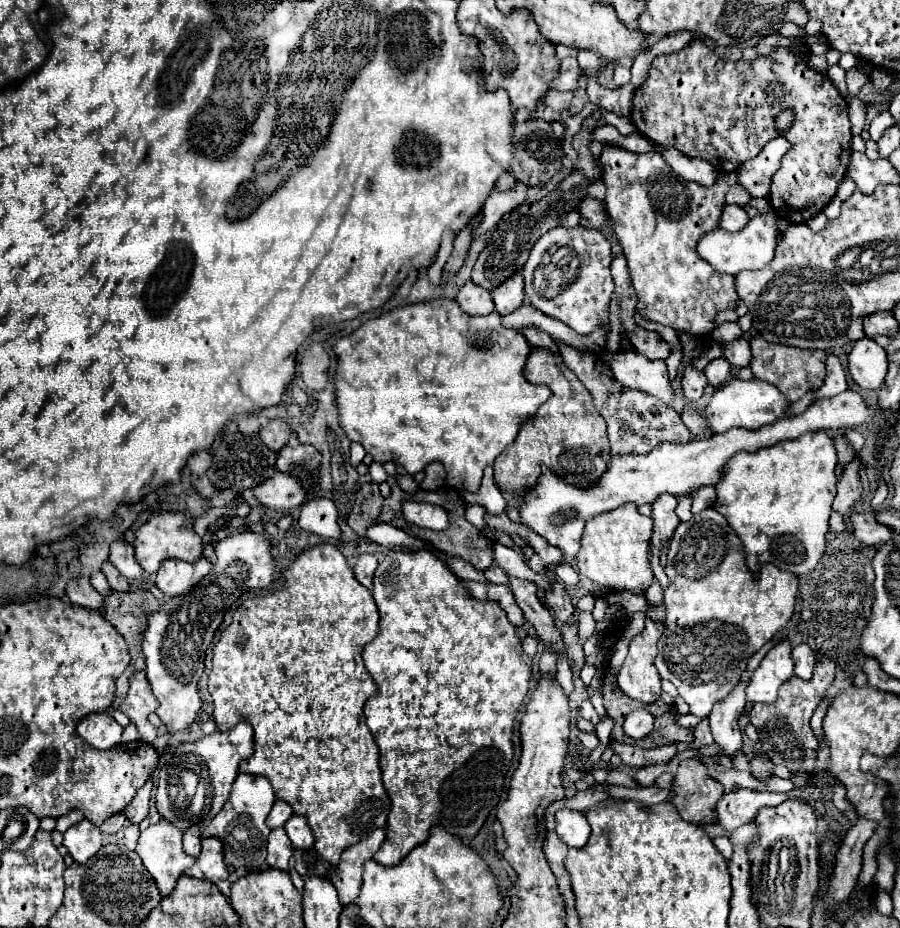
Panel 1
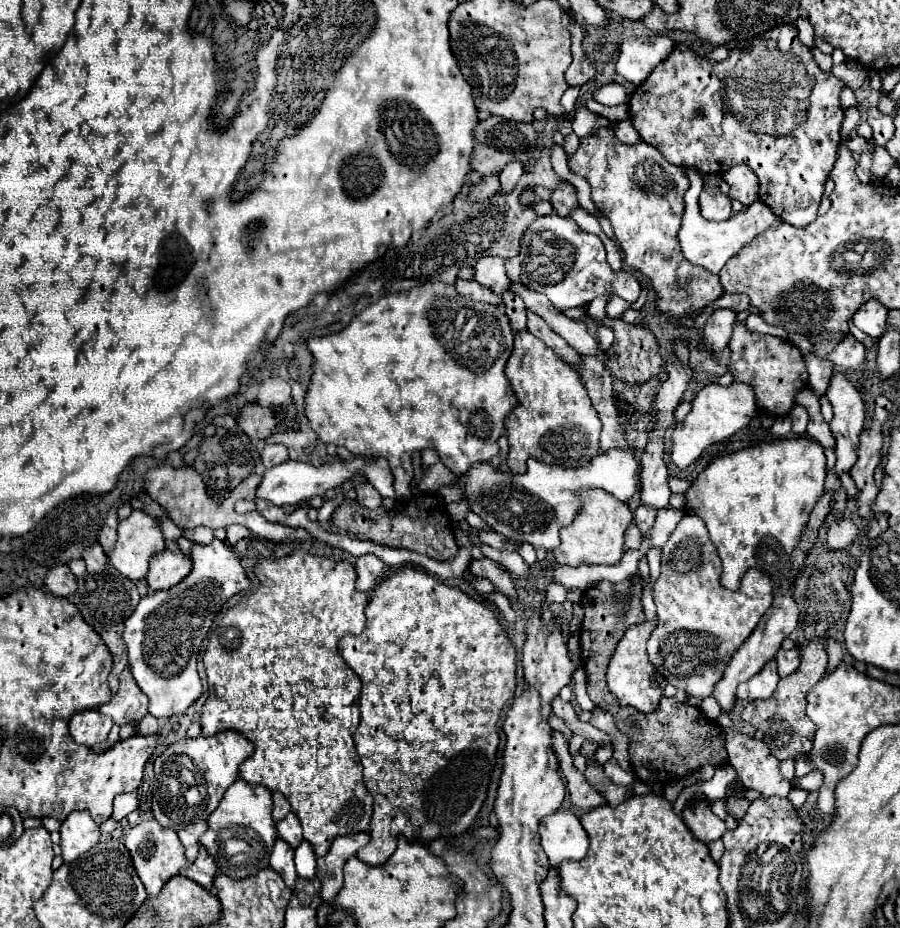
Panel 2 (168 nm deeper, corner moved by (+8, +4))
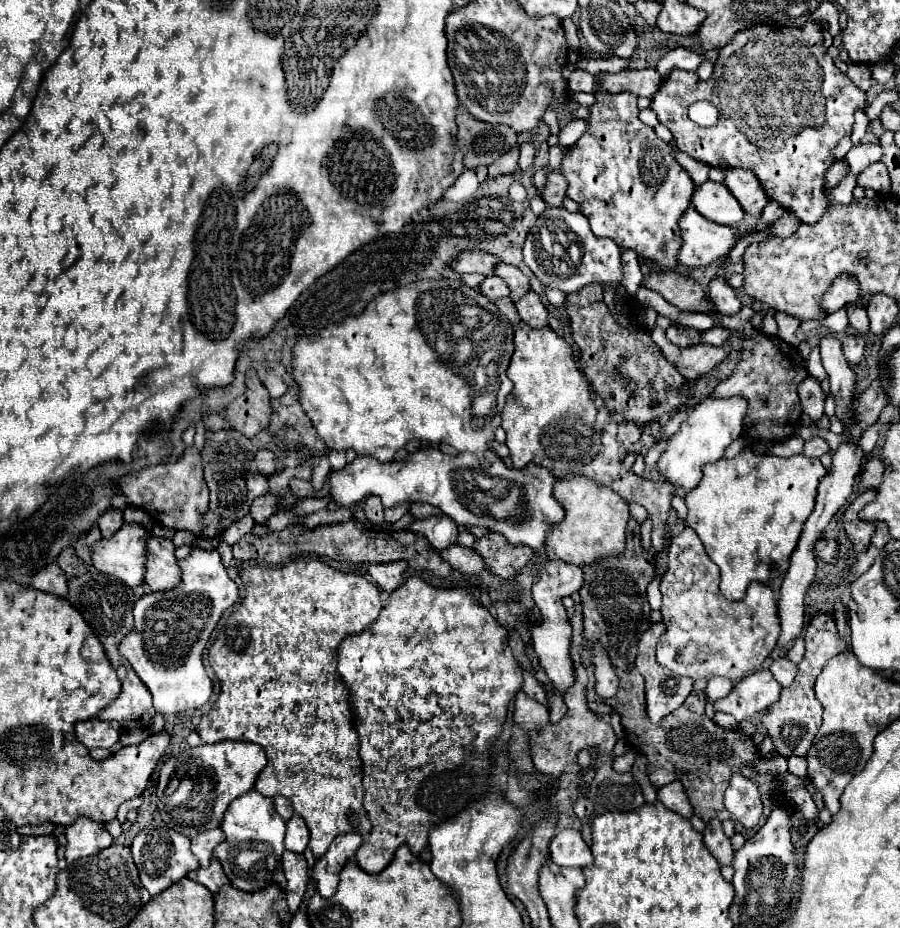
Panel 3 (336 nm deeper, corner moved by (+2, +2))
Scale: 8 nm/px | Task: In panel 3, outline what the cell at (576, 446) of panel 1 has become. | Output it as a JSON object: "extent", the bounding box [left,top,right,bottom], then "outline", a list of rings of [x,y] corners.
{"extent":[501,322,601,478],"outline":[[[519,322],[515,330],[515,352],[507,368],[507,376],[513,382],[513,390],[503,408],[501,426],[507,432],[505,444],[509,446],[513,468],[521,470],[527,464],[537,464],[547,468],[557,478],[569,476],[573,472],[581,472],[581,468],[587,462],[591,462],[601,450],[601,432],[595,428],[597,408],[589,394],[589,382],[579,372],[569,342],[549,326],[545,326],[543,330],[535,330],[525,322]]]}

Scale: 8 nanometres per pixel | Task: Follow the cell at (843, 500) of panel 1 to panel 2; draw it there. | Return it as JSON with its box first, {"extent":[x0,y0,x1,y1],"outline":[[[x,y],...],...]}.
{"extent":[827,372,865,474],"outline":[[[839,372],[831,378],[831,386],[827,390],[827,398],[833,406],[833,420],[831,432],[837,440],[835,454],[835,474],[849,472],[857,462],[857,448],[859,448],[859,434],[865,422],[865,406],[857,392],[857,388]]]}

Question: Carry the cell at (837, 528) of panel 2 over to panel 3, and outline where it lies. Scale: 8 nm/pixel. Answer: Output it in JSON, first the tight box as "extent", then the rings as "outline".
{"extent":[813,540,837,562],"outline":[[[819,540],[819,542],[815,542],[815,546],[813,546],[813,554],[815,554],[815,558],[817,560],[823,560],[823,562],[829,562],[831,558],[833,558],[833,554],[835,554],[835,548],[837,548],[837,540]]]}

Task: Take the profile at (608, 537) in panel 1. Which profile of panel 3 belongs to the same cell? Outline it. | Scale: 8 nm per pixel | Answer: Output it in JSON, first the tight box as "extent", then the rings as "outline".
{"extent":[545,474,629,566],"outline":[[[571,474],[557,478],[553,486],[553,498],[563,504],[565,518],[551,526],[545,542],[545,554],[549,560],[563,560],[575,566],[591,564],[599,556],[621,554],[625,548],[625,528],[629,520],[627,502],[611,488],[597,484],[583,474]]]}

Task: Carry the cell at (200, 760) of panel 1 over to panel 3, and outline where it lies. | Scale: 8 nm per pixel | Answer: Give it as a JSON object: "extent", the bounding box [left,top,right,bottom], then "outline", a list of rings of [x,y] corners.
{"extent":[157,740,265,838],"outline":[[[237,740],[203,744],[169,758],[161,766],[157,784],[161,820],[189,838],[199,832],[219,828],[227,806],[253,788],[255,778],[265,764],[265,750],[259,744]]]}

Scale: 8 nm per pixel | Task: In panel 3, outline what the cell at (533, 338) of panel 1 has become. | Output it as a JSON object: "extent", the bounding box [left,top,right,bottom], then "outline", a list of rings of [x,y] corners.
{"extent":[495,298,519,324],"outline":[[[501,298],[501,300],[495,300],[495,306],[513,322],[513,324],[517,324],[519,322],[519,316],[517,316],[517,310],[515,310],[515,306],[513,306],[513,302],[511,302],[511,298]]]}

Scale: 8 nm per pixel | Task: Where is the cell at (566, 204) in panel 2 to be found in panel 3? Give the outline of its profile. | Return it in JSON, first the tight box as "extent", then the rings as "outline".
{"extent":[541,172,567,206],"outline":[[[549,172],[547,174],[547,184],[541,192],[541,198],[549,204],[549,206],[563,206],[563,198],[567,192],[567,182],[563,178],[561,172]]]}

